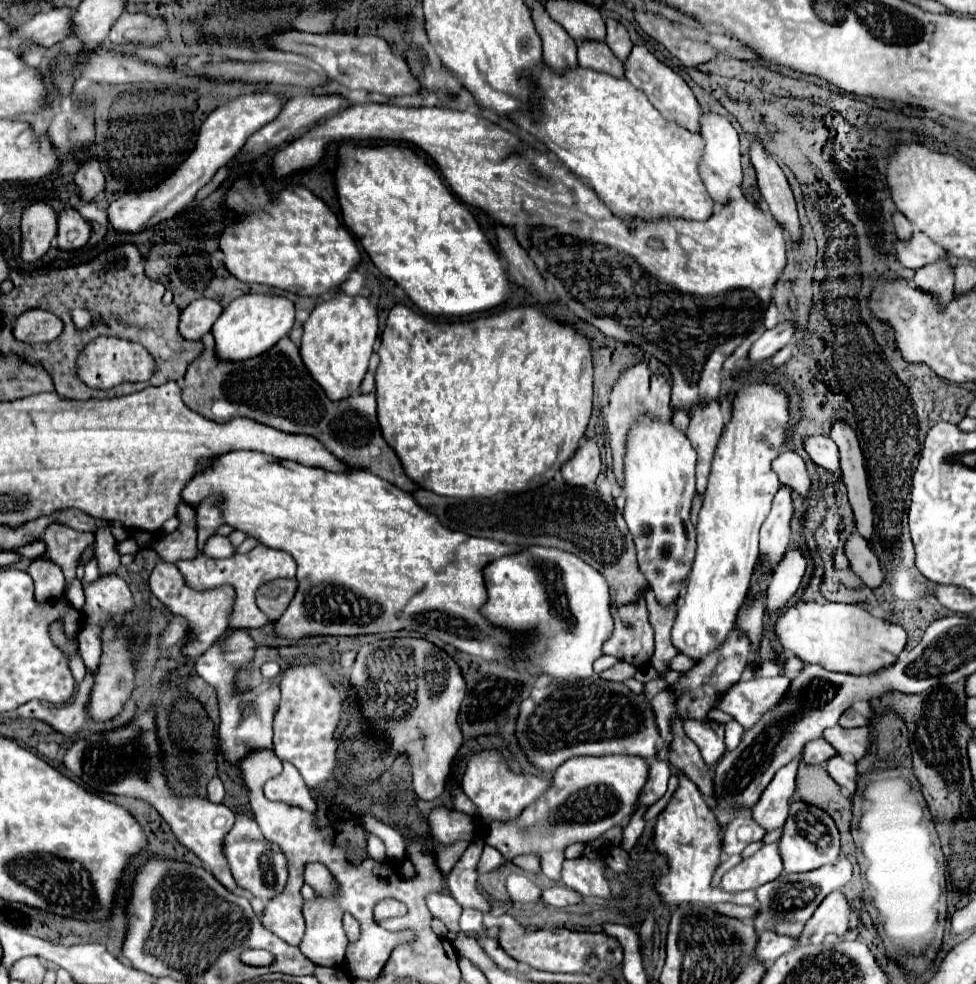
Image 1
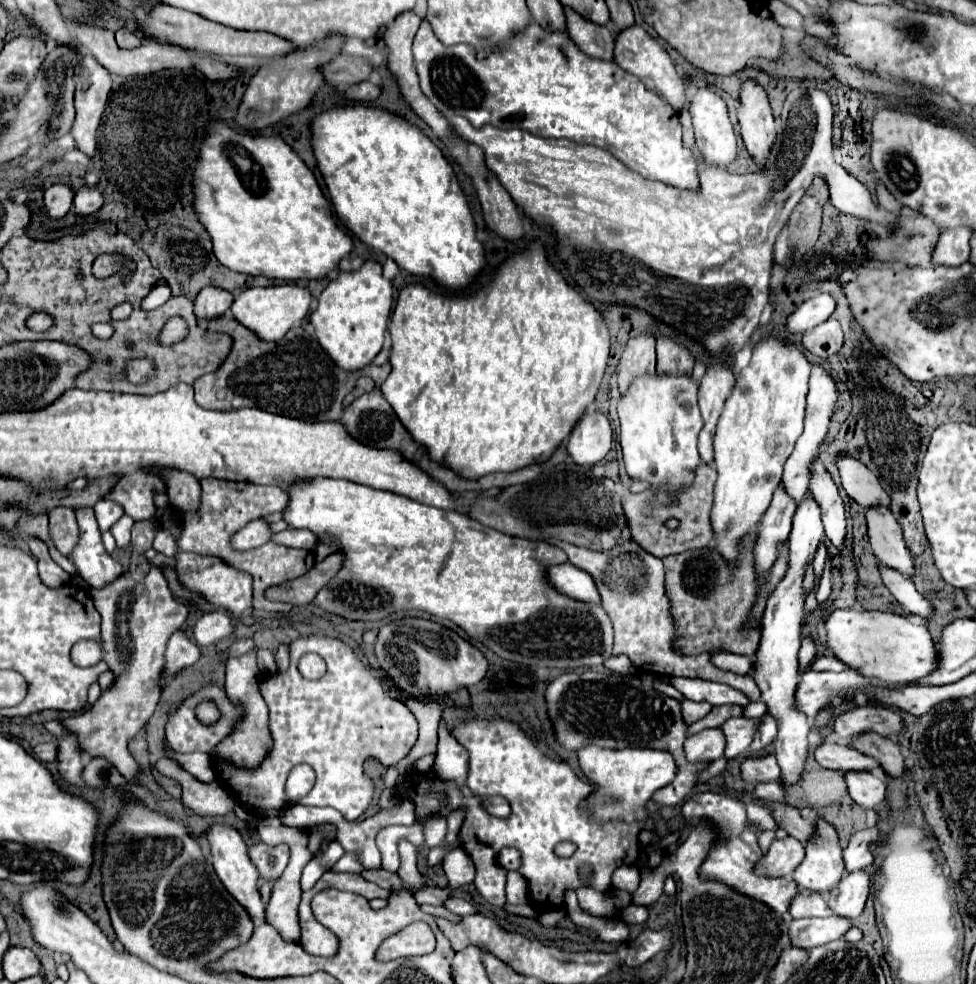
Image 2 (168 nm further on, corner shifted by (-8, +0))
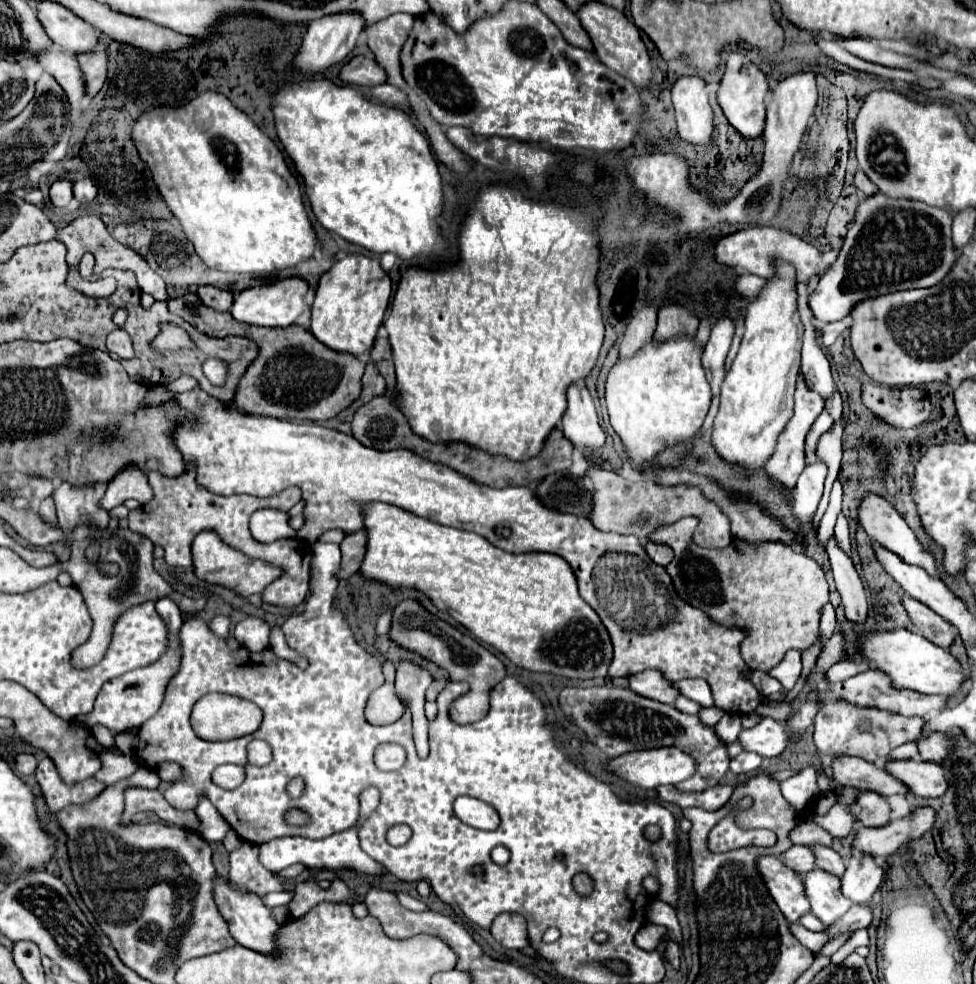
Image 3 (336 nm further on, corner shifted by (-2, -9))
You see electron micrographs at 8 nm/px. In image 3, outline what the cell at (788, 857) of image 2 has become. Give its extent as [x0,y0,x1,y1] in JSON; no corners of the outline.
[780,845,816,875]

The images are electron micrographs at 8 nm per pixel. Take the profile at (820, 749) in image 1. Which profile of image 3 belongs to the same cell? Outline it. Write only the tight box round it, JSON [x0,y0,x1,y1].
[832,757,906,795]

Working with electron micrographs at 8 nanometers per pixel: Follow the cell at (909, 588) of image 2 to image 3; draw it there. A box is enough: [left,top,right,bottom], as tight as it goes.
[902,595,956,653]

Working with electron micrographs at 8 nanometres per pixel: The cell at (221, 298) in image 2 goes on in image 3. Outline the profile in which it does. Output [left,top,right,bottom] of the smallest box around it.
[198,285,234,311]

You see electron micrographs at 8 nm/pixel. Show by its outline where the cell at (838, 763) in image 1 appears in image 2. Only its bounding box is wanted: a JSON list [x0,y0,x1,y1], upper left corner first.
[846,772,886,810]

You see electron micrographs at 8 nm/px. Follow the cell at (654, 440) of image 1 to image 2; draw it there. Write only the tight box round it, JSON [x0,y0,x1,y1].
[618,374,702,504]

